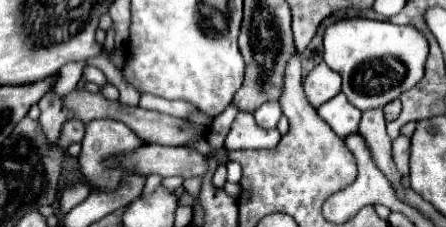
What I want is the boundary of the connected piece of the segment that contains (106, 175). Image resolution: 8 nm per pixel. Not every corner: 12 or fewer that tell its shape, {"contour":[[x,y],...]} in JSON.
{"contour":[[92,120],[82,140],[80,170],[96,190],[126,176],[104,158],[142,146],[118,120]]}

